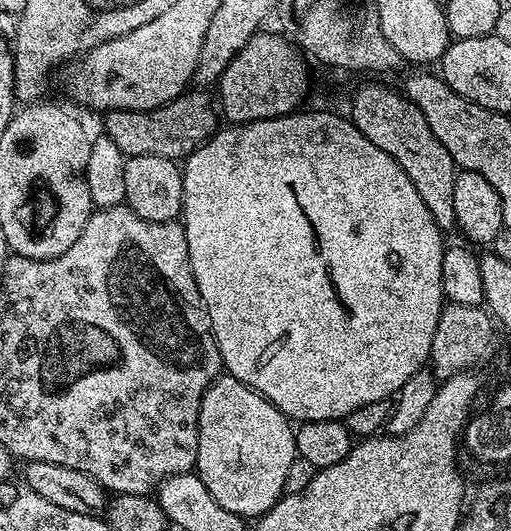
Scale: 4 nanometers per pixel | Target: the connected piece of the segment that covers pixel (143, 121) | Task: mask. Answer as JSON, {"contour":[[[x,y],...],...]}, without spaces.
{"contour":[[[189,90],[177,96],[168,104],[159,105],[155,109],[145,111],[133,111],[131,109],[119,109],[110,111],[104,118],[104,135],[119,146],[124,156],[158,156],[177,162],[190,156],[197,148],[200,148],[214,132],[218,131],[219,112],[209,101],[210,93],[205,90]]]}

